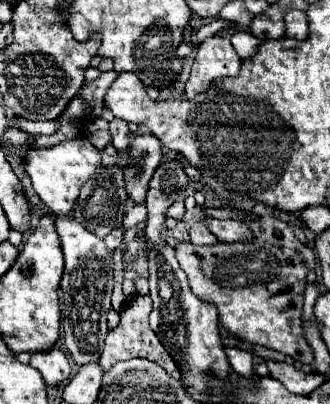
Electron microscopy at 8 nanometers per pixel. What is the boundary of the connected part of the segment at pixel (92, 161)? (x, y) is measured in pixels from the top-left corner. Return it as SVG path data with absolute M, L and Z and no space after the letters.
M70 139L62 141L48 149L28 149L22 157L22 169L30 177L34 191L42 199L42 203L56 215L70 213L74 201L78 199L80 187L94 175L94 171L102 165L100 151L86 139Z

